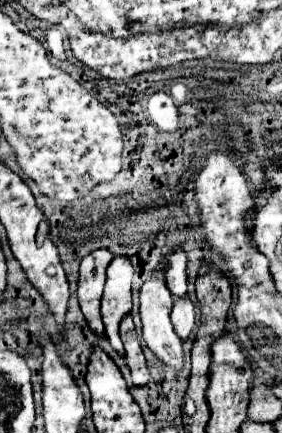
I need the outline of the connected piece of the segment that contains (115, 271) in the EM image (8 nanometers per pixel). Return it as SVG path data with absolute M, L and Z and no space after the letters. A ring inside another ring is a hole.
M114 256L108 266L108 278L102 294L102 320L104 330L118 354L124 354L118 326L122 316L132 310L132 264L126 256Z

